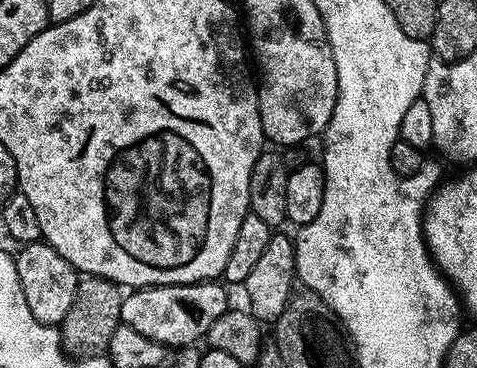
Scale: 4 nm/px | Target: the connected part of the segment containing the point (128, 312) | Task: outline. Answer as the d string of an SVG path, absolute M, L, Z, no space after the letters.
M216 280L197 284L163 284L153 288L138 288L124 296L120 307L120 322L138 330L138 334L164 345L165 349L180 348L183 344L203 341L210 326L222 318L230 307L229 289Z

